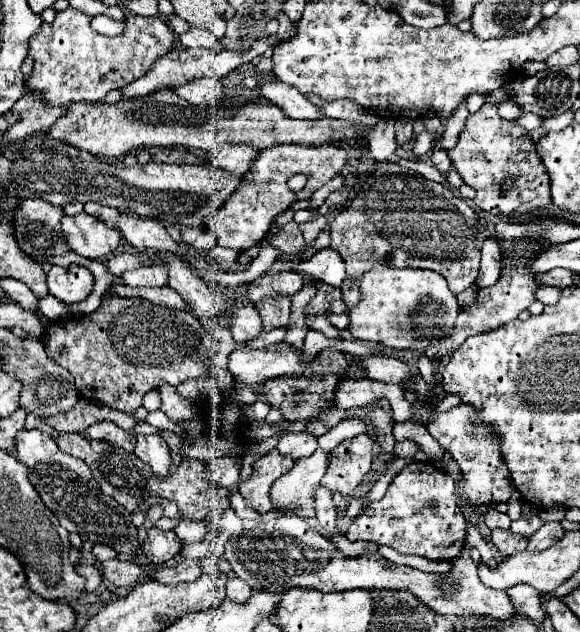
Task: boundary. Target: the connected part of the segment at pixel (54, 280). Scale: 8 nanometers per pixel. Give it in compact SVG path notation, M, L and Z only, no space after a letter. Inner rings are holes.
M51 267L47 273L49 293L63 303L83 301L93 291L93 273L87 267Z

